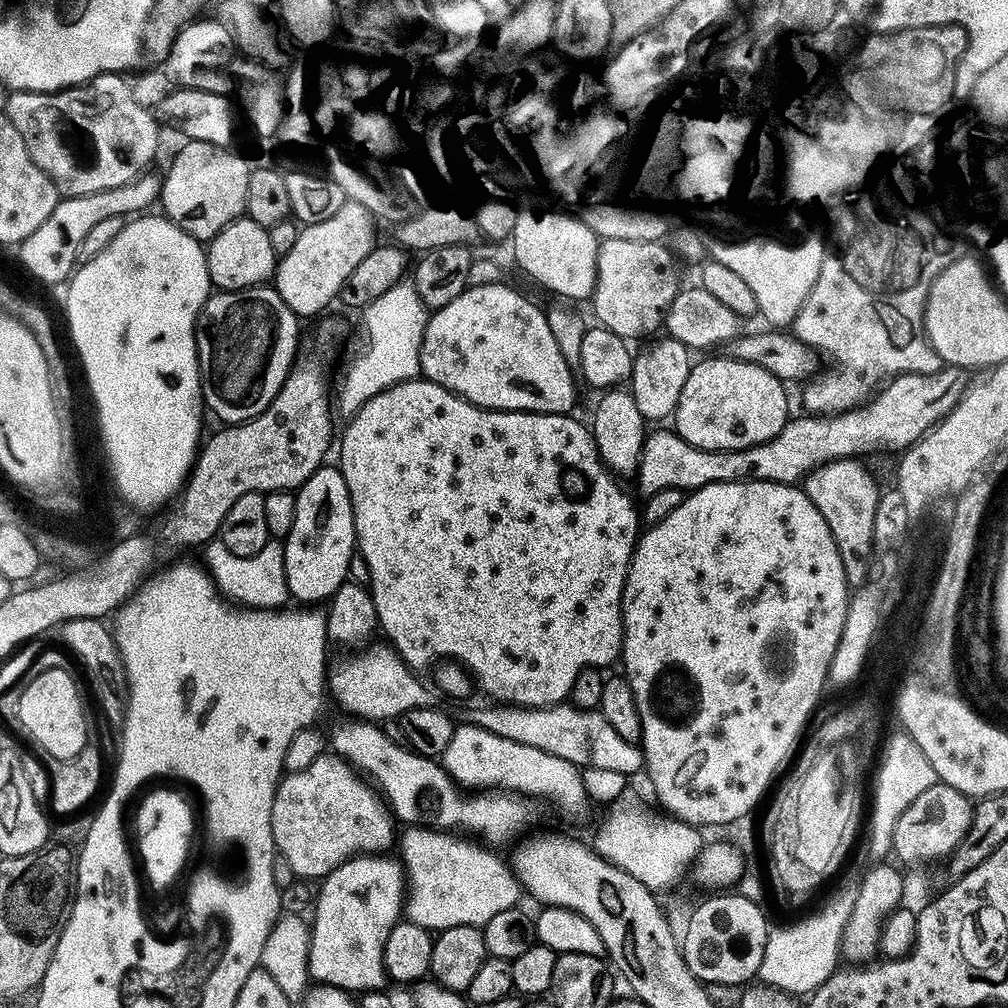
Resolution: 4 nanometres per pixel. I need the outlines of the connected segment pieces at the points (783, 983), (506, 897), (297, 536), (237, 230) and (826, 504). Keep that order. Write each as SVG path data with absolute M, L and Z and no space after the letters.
M854 884L844 886L840 895L830 899L816 914L784 928L773 927L767 936L762 966L757 972L759 980L790 994L808 996L815 992L822 982L837 971L841 934L849 920L857 890L858 886Z
M411 825L404 831L399 837L398 848L400 844L400 860L406 871L406 918L415 925L431 932L458 925L483 927L494 915L521 903L524 891L519 880L513 875L511 867L492 854L491 849L455 833L429 828L427 825Z
M320 467L296 492L294 526L290 526L282 540L288 595L293 601L300 600L296 602L304 606L319 605L336 593L338 586L349 579L350 556L358 548L352 503L344 475L339 467L328 467Z
M247 214L238 216L230 221L212 240L207 241L206 255L208 258L208 273L213 285L217 289L226 292L267 285L273 279L278 259L274 246L270 246L268 229L263 228L258 222L251 220Z
M839 458L819 464L804 477L802 487L805 494L818 506L818 514L826 518L830 534L838 546L844 573L849 585L859 586L868 578L868 563L874 552L872 530L875 510L878 508L881 489L876 489L876 480L860 465L856 458Z

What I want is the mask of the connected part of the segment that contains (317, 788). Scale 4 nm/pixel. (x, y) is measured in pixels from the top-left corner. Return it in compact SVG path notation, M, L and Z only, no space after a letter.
M322 754L310 766L287 773L276 787L272 833L277 853L284 856L296 878L312 882L329 876L353 856L387 853L398 836L395 826L383 795L335 754Z

